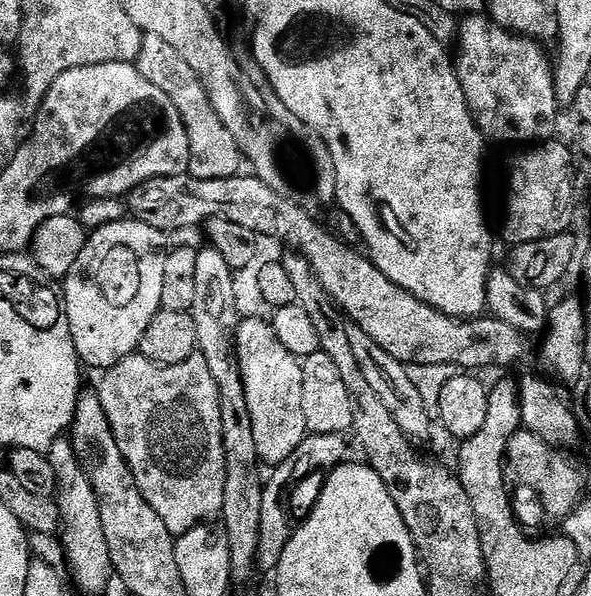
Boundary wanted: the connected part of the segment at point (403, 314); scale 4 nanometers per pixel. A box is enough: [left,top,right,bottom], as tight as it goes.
[126,173,528,371]

